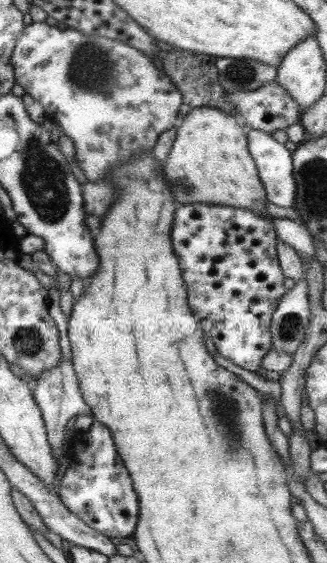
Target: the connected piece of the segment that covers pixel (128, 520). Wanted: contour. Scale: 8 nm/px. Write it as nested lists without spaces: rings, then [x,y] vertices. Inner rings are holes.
[[[94,421],[86,432],[78,431],[73,435],[74,440],[68,444],[66,450],[68,468],[57,488],[57,496],[68,511],[75,514],[83,524],[92,528],[96,533],[110,539],[132,537],[138,520],[138,499],[132,488],[131,478],[116,453],[110,432],[102,424]]]

